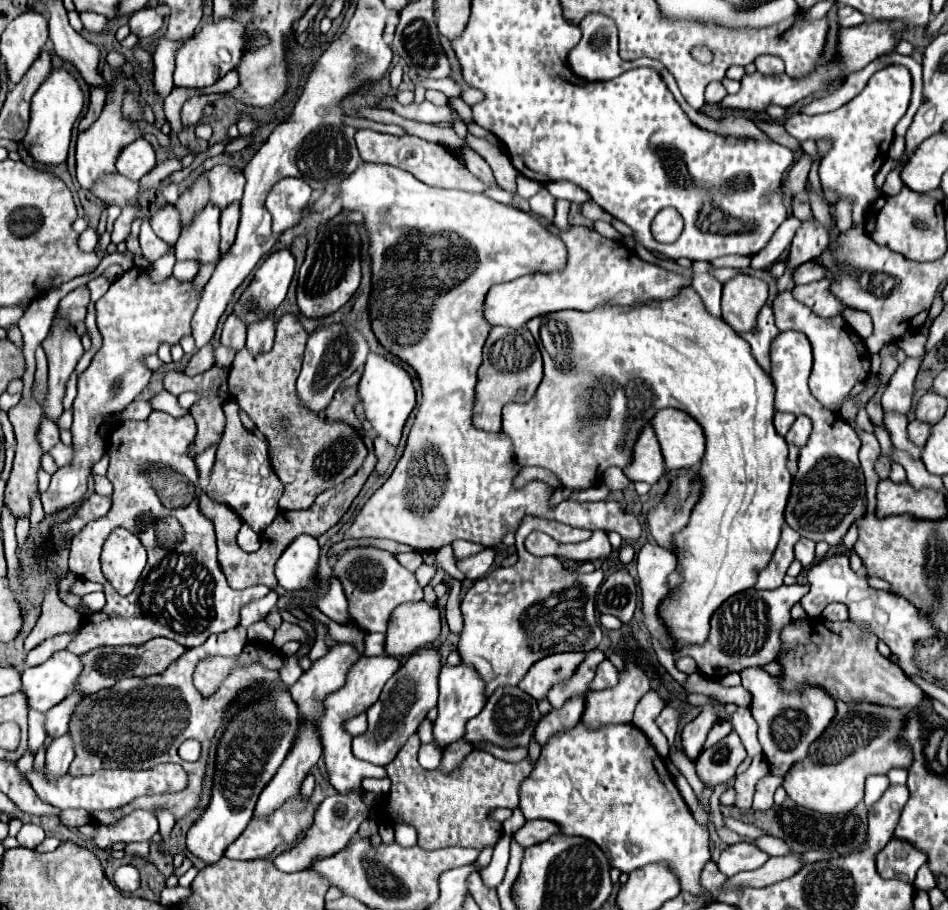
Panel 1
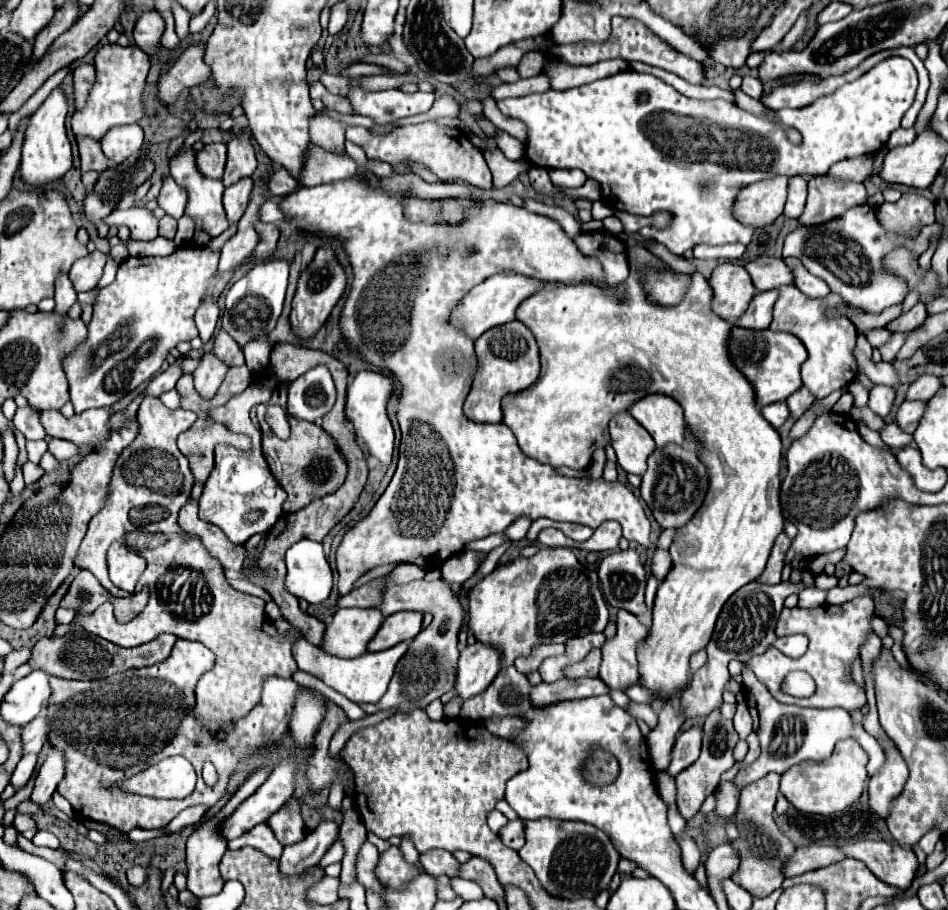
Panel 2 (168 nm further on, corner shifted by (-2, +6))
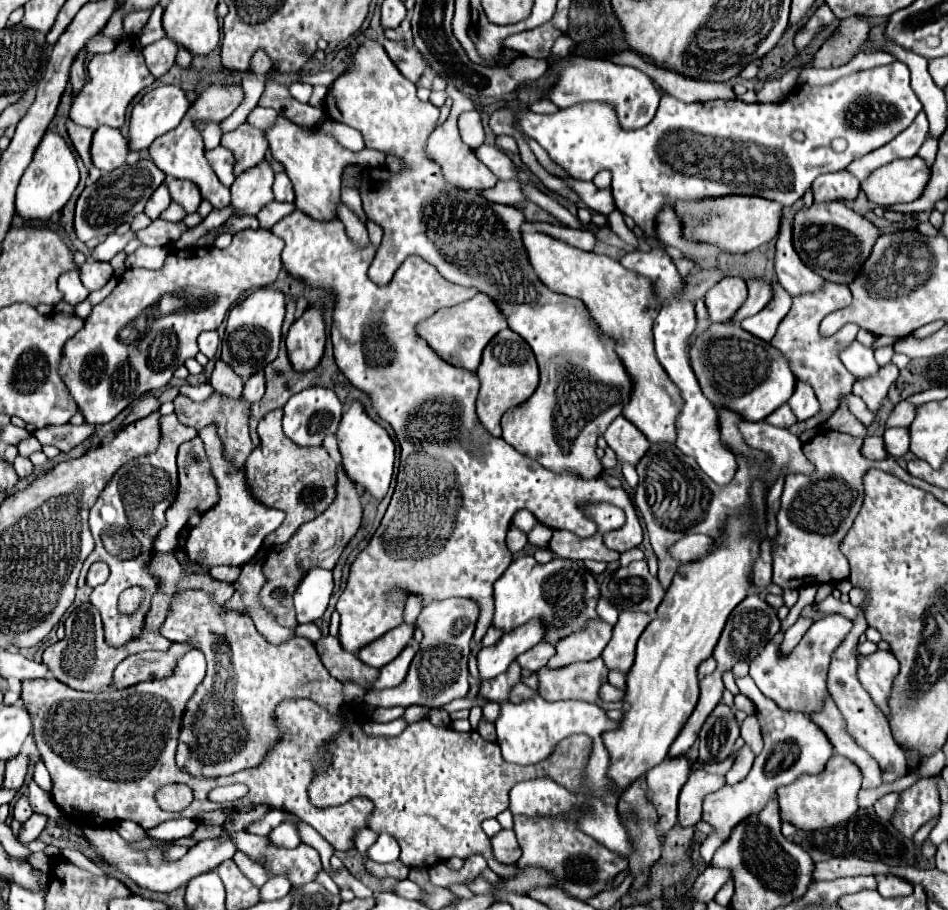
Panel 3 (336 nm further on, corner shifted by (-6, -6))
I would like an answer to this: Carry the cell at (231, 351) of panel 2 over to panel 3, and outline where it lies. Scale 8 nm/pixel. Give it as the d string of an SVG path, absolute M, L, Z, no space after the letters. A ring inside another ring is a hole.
M221 358L217 360L215 370L211 374L211 386L215 388L215 392L225 394L229 398L239 398L243 392L243 380L239 380L231 366L227 366L227 362L223 362Z

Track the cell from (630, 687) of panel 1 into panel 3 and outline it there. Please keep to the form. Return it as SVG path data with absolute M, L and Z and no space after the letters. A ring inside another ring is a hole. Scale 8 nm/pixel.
M621 612L619 622L613 626L613 638L603 650L601 658L607 670L619 670L627 674L635 660L635 644L651 618L643 612Z

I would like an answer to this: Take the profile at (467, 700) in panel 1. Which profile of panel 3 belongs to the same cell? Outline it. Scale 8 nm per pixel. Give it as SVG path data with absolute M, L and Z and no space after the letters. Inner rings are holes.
M531 620L525 626L519 626L513 632L503 634L497 644L481 648L481 652L477 654L479 682L493 680L495 676L507 672L507 668L519 654L543 640L543 632L543 624L539 620Z

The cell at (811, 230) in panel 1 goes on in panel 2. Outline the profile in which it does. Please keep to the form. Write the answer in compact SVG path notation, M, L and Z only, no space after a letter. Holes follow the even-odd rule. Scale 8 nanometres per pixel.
M829 174L813 176L809 180L807 206L799 218L799 224L821 224L859 204L867 204L867 192L863 184L835 180Z

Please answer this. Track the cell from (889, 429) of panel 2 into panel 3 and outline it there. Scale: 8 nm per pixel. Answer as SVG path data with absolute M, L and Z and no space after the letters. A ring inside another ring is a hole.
M869 436L869 438L863 442L863 452L865 452L867 458L871 458L871 460L883 460L885 456L889 456L889 452L885 450L883 438L877 438L877 436Z

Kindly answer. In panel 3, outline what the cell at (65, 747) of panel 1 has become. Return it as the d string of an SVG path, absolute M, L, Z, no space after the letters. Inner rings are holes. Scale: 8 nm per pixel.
M35 812L35 814L23 824L23 828L21 828L21 832L19 832L19 842L21 842L21 844L27 844L27 842L35 840L35 838L43 832L47 820L49 820L49 818L47 818L45 814L37 814L37 812Z

